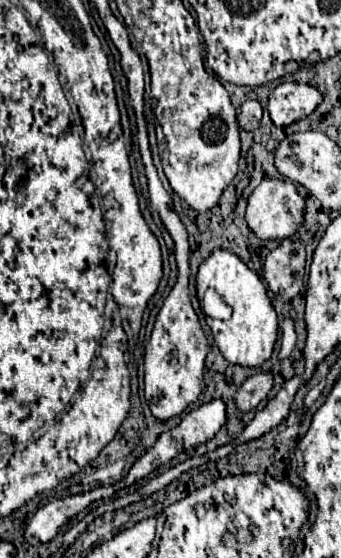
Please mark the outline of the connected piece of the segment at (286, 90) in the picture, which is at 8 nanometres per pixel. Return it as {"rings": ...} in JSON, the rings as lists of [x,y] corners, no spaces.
{"rings":[[[283,82],[269,96],[269,114],[275,126],[289,126],[305,116],[309,116],[323,96],[315,86]]]}

